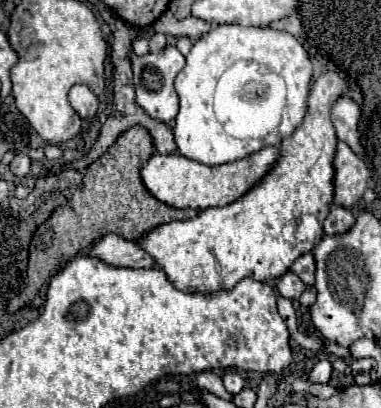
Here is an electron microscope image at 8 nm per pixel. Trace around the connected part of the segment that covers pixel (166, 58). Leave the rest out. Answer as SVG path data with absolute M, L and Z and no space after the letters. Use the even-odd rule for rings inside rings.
M168 45L158 53L148 53L144 57L132 57L132 83L136 89L136 103L152 117L164 123L170 123L178 115L178 95L174 91L174 77L184 67L184 55L174 47Z

